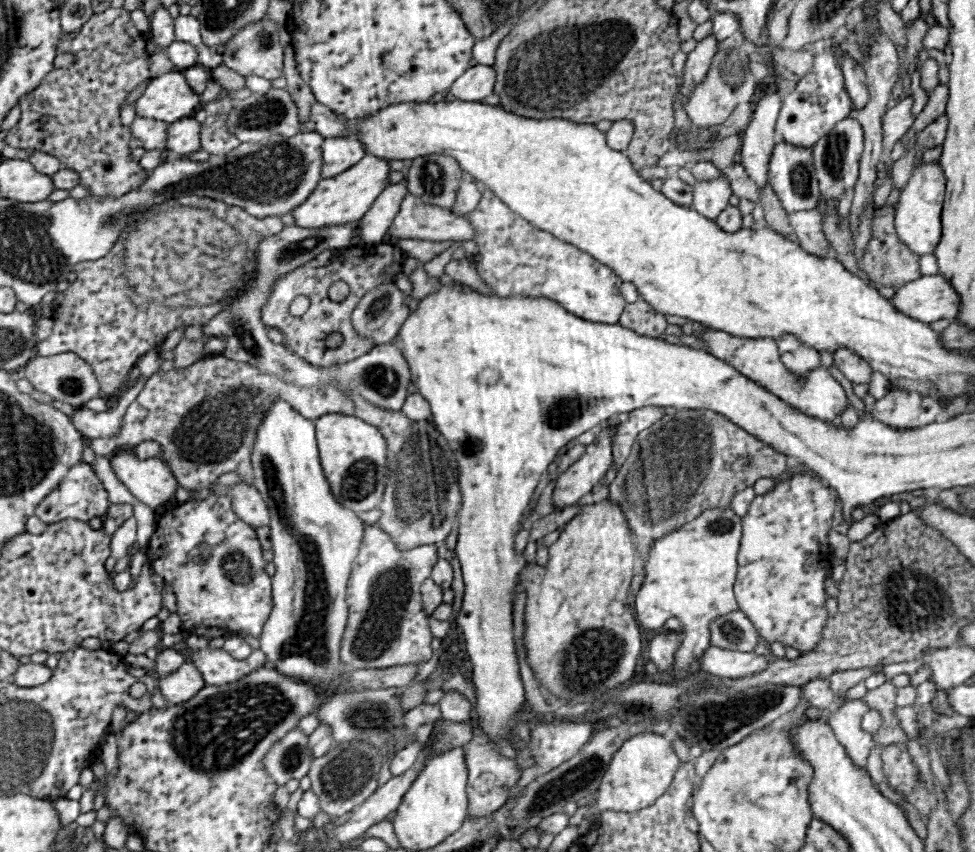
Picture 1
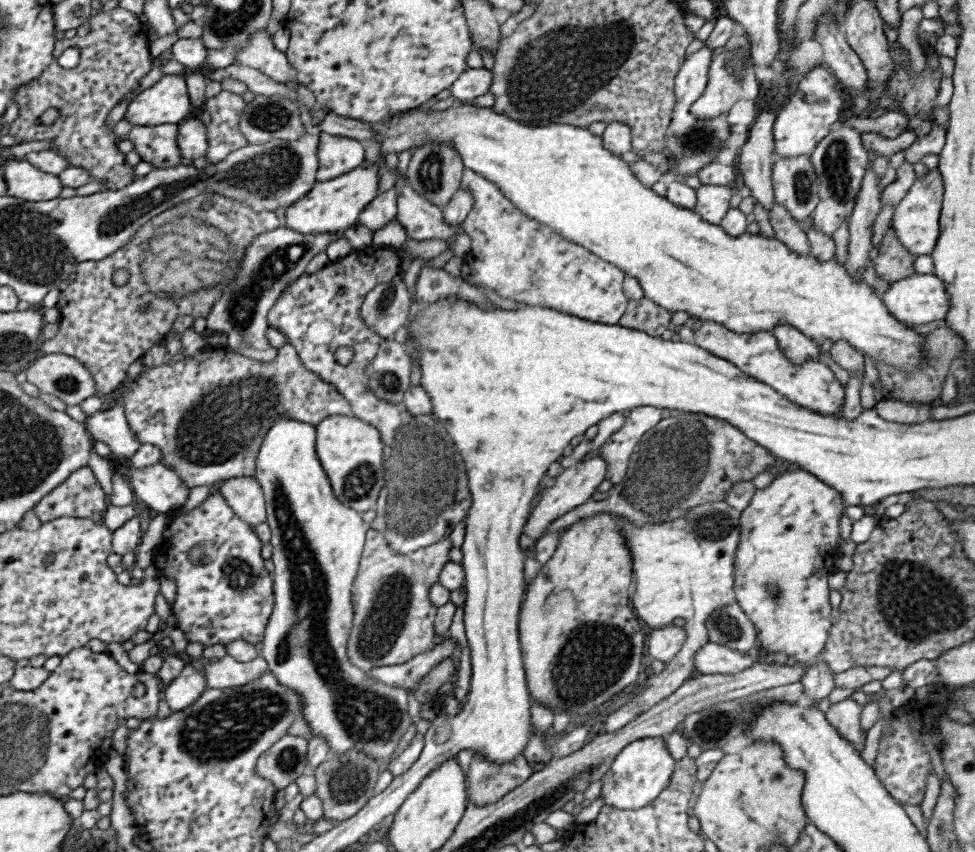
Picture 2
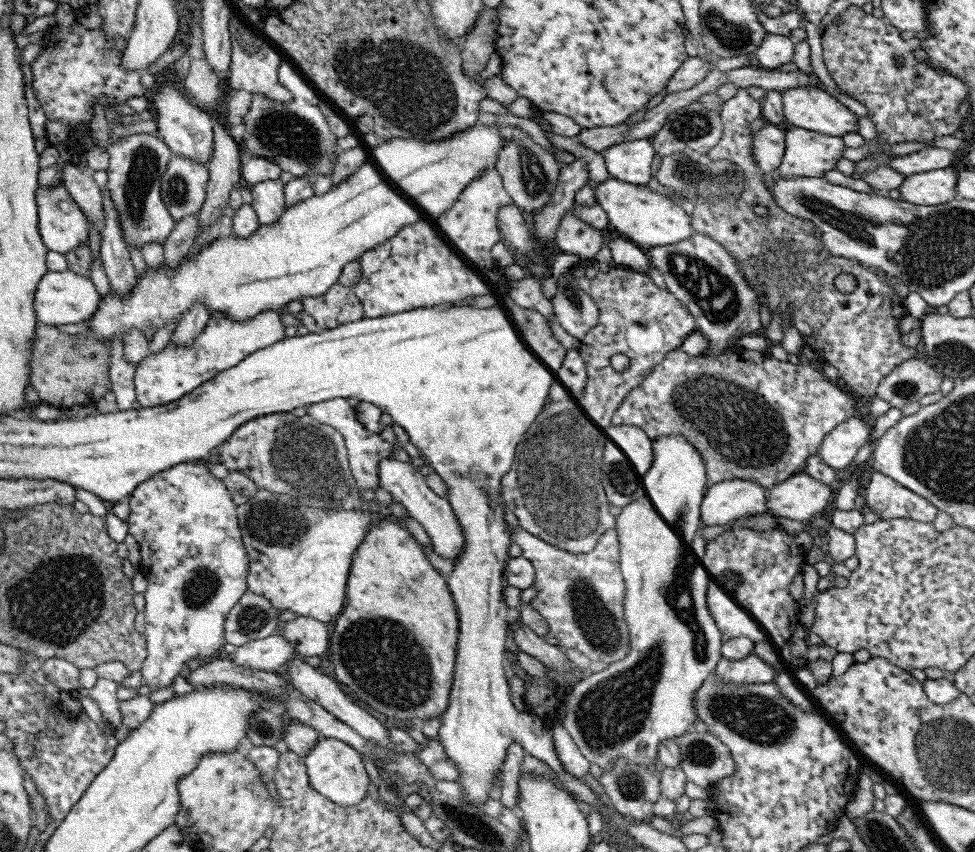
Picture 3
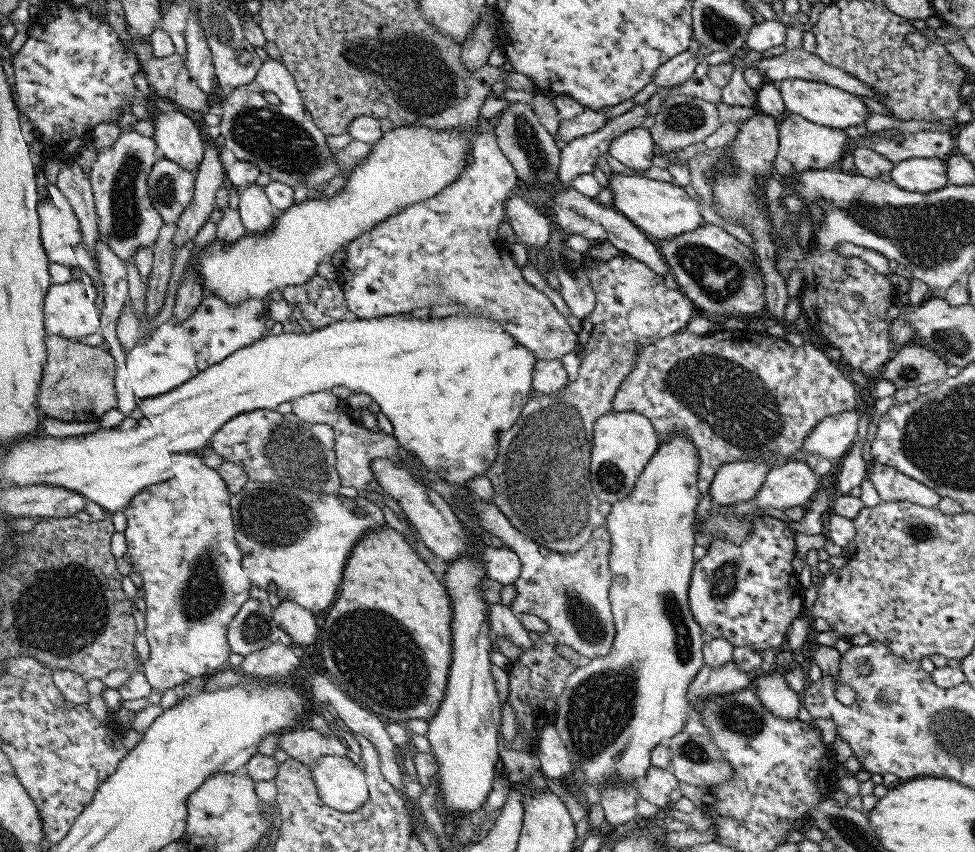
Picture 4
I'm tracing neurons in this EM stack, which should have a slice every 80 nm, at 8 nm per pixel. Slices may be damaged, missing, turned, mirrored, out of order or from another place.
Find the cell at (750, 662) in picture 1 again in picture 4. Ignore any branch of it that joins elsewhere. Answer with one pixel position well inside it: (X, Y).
(280, 660)

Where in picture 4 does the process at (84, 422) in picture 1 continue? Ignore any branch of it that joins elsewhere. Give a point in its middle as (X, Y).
(833, 437)

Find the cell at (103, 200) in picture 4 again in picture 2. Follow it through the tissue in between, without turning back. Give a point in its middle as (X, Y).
(838, 160)

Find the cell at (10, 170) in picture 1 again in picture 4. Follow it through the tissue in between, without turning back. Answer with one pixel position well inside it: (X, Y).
(922, 175)

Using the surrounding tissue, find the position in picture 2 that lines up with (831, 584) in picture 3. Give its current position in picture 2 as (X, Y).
(136, 578)

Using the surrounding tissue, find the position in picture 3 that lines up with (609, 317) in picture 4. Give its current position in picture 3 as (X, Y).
(606, 334)

